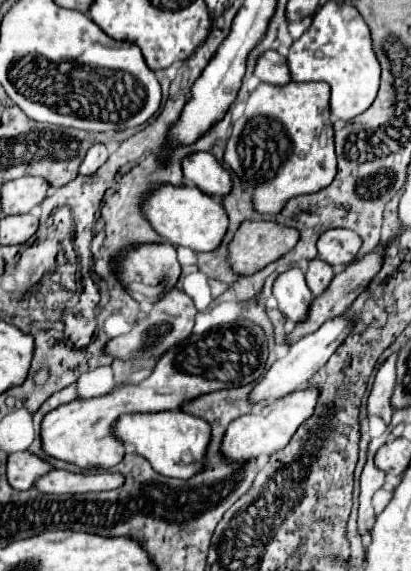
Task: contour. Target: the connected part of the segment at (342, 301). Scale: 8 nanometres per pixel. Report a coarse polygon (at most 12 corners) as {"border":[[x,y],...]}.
{"border":[[382,248],[346,266],[286,342],[316,332],[348,310],[380,270]]}

